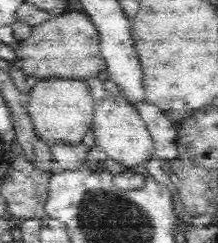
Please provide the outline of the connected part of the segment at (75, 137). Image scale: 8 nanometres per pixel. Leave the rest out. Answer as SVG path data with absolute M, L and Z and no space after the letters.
M62 77L37 79L35 85L22 93L22 99L34 134L48 148L56 144L82 144L91 129L95 102L85 81Z

